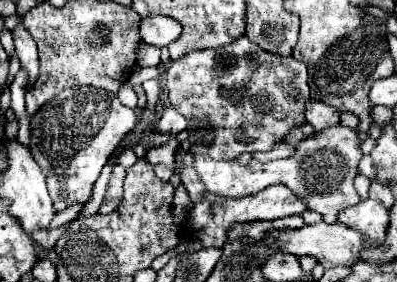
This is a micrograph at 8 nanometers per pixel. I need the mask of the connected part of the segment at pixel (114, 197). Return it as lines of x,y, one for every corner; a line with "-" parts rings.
117,164
113,168
113,174
111,174
111,180
109,180
109,186
107,186
107,194
105,194
103,206
99,210
101,214
111,214
121,204
121,200
123,200
123,180
125,180
125,168
121,164

